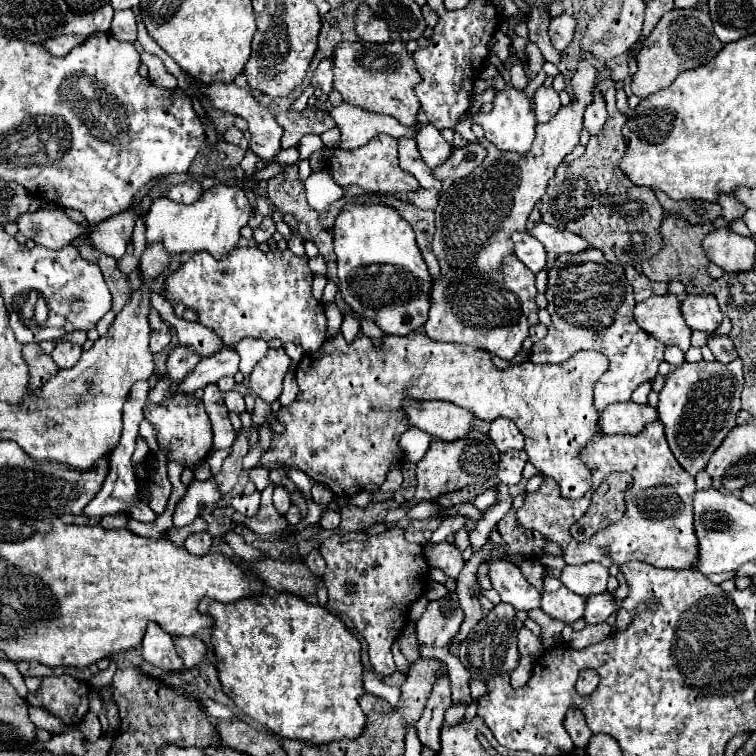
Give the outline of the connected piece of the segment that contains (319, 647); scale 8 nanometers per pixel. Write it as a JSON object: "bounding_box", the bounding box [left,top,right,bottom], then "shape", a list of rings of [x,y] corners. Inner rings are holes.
{"bounding_box":[206,594,366,744],"shape":[[[264,594],[234,604],[208,600],[206,610],[216,620],[212,644],[222,690],[244,714],[260,722],[276,736],[298,742],[328,744],[360,736],[366,724],[366,714],[358,704],[358,698],[364,694],[360,642],[338,616],[292,594]]]}

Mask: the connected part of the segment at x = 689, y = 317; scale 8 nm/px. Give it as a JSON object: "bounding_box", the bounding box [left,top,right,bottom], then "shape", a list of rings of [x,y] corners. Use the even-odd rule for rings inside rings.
{"bounding_box":[680,294,722,332],"shape":[[[712,294],[704,296],[686,296],[680,304],[682,316],[690,330],[714,332],[722,322],[722,312],[718,308],[718,300]]]}

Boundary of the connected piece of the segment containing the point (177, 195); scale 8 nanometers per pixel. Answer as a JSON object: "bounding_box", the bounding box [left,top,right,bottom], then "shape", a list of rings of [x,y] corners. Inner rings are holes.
{"bounding_box":[166,182,202,204],"shape":[[[196,182],[178,184],[178,186],[168,188],[168,192],[166,192],[168,198],[172,198],[172,200],[176,200],[176,202],[188,202],[188,204],[196,202],[196,200],[200,198],[200,194],[202,194],[202,188],[200,188]]]}

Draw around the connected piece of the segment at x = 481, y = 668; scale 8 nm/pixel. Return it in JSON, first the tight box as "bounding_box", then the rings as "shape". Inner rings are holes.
{"bounding_box":[458,602,524,682],"shape":[[[500,602],[470,630],[470,636],[466,636],[458,648],[458,658],[468,668],[472,678],[488,682],[492,676],[498,676],[500,672],[512,672],[518,666],[520,654],[516,648],[516,636],[522,626],[524,624],[516,618],[516,610],[510,604]]]}

